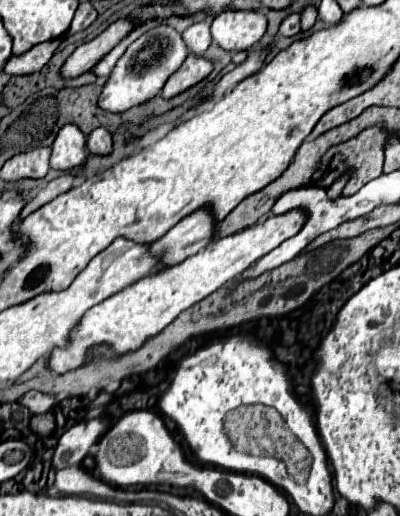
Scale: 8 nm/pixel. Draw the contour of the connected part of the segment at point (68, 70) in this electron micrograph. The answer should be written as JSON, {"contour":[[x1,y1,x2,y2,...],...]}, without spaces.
{"contour":[[119,19,113,25,109,25,103,33,99,33,95,39,83,43,81,47,77,47,69,59,65,61,65,65,61,67,61,77,63,79,73,79,79,77,87,71,91,71,95,67,95,63,107,55,123,37,127,37,127,33,133,29,133,23]]}

